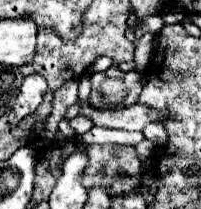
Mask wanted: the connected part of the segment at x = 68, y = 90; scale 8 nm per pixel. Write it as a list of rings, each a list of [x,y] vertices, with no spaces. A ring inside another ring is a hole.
[[[70,79],[70,83],[64,83],[56,93],[54,93],[54,101],[52,101],[52,115],[50,119],[44,123],[44,129],[50,131],[58,131],[58,123],[62,121],[66,109],[76,103],[78,99],[78,81]]]

